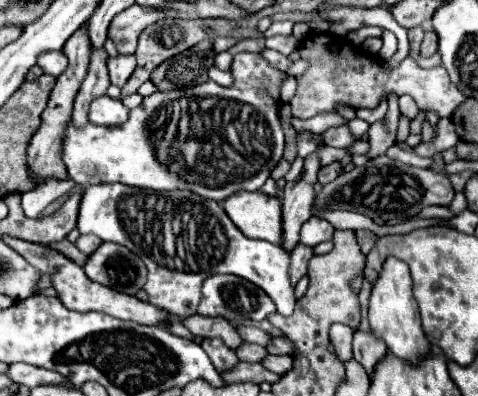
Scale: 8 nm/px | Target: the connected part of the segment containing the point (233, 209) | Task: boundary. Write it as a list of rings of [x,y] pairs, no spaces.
[[[234,192],[222,206],[244,236],[280,244],[282,206],[278,198],[264,192]]]

